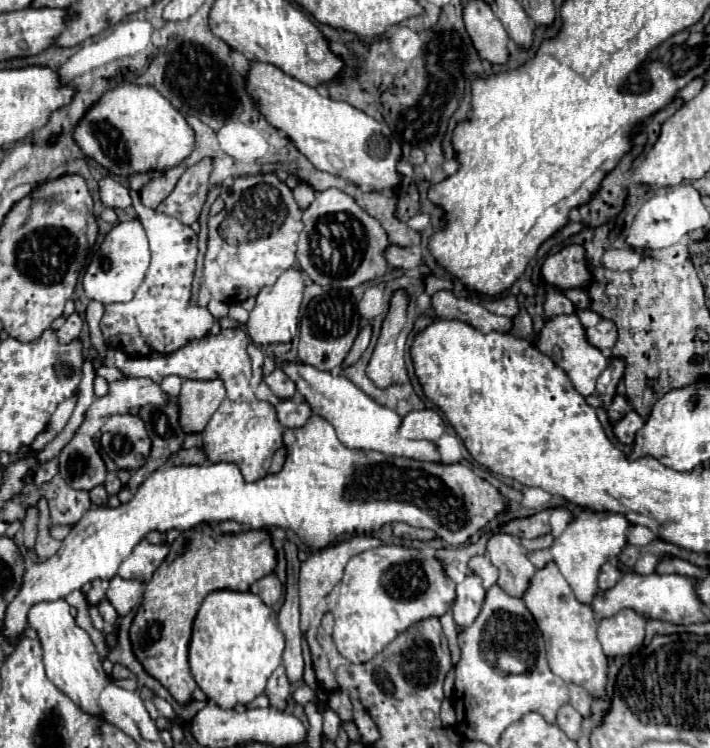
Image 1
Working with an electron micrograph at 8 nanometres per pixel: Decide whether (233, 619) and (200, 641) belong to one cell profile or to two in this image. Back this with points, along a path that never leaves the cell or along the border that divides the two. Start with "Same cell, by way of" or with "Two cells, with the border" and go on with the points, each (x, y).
Same cell, by way of (208, 650), (199, 643)

